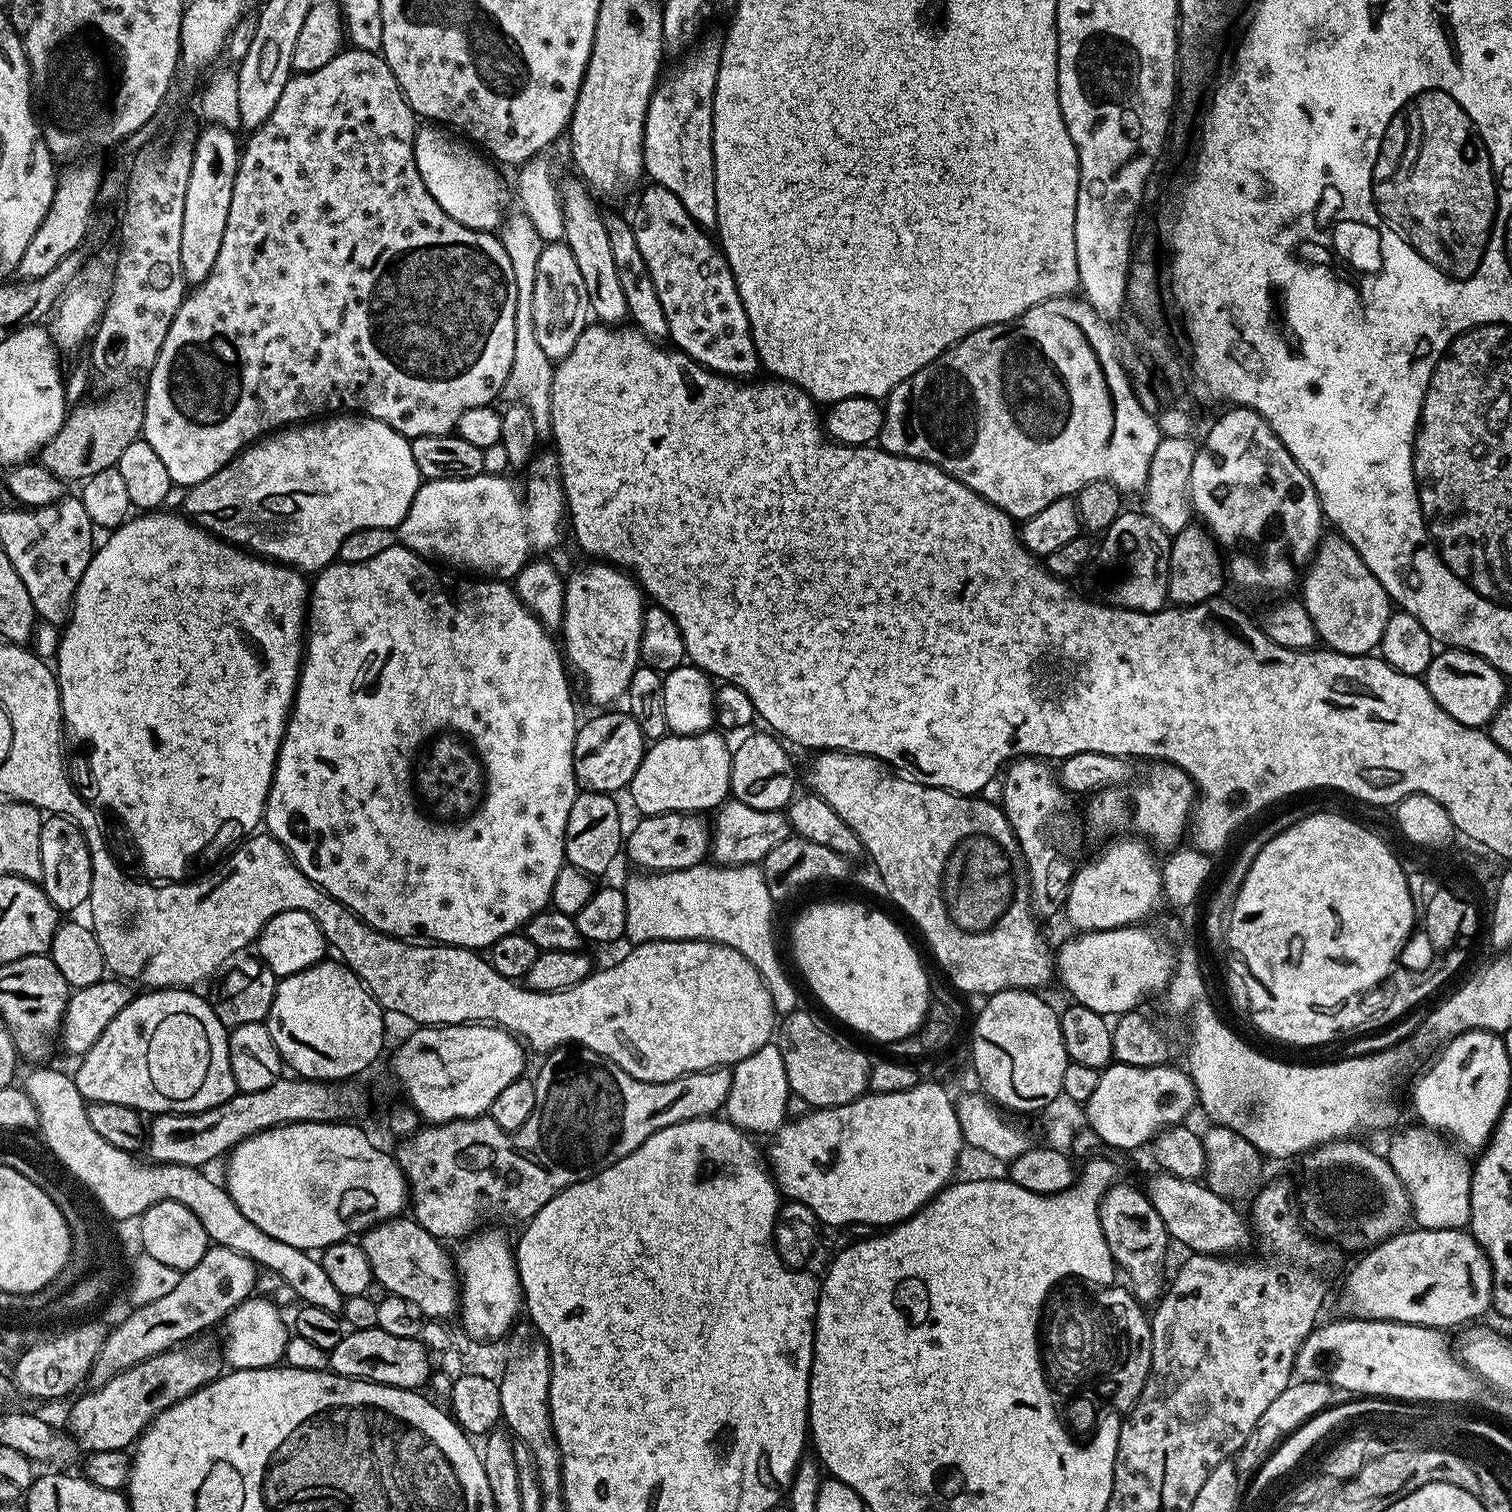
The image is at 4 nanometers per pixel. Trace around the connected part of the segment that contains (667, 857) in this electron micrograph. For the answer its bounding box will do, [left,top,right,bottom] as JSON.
[626,812,712,872]

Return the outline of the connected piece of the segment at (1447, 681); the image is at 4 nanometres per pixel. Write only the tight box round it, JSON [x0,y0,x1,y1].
[1422,647,1505,728]

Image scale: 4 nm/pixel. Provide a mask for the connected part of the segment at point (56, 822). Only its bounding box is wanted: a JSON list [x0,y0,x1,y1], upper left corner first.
[38,814,92,914]

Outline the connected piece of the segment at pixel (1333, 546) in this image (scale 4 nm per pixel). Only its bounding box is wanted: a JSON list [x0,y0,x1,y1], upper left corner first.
[1302,534,1394,656]

